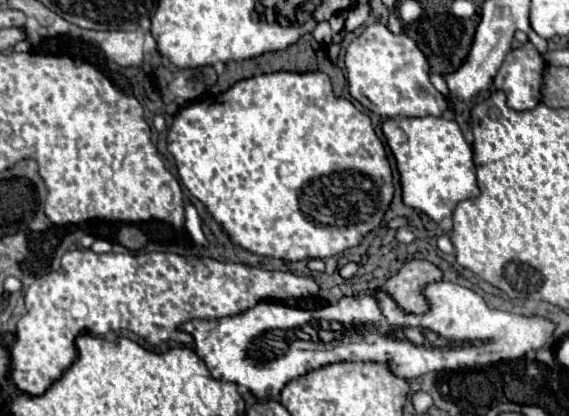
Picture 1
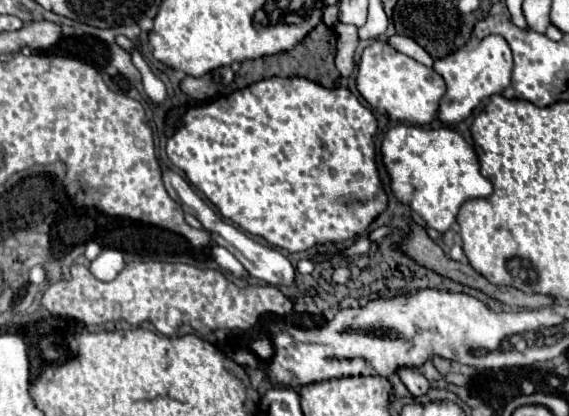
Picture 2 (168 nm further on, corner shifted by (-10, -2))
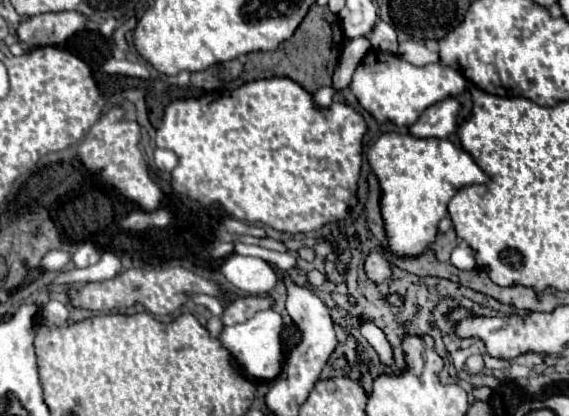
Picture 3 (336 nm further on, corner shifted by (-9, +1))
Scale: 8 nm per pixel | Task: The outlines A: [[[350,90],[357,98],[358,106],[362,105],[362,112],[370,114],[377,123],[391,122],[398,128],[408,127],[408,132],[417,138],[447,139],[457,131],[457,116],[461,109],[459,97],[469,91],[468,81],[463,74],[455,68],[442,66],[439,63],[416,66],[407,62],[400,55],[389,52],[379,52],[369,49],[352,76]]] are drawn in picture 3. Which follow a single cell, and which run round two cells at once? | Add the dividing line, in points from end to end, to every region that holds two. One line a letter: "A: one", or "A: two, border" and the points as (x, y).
A: two, border (458, 99), (456, 97), (447, 97), (430, 105), (407, 126)

